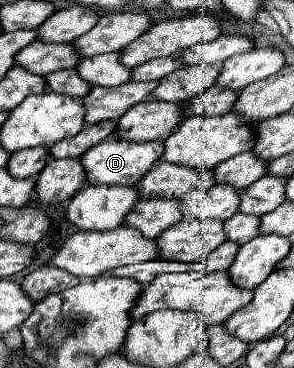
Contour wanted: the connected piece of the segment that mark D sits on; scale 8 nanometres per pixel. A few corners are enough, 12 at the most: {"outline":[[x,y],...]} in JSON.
{"outline":[[104,140],[80,156],[86,184],[132,186],[162,142]]}

